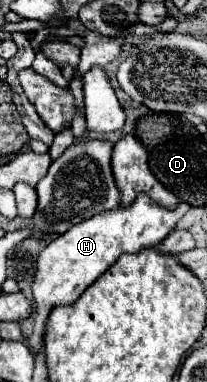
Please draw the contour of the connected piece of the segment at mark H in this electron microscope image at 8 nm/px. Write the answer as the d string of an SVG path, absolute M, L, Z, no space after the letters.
M140 193L132 205L102 211L78 223L76 227L70 227L66 233L56 237L48 247L44 247L38 255L38 271L32 283L36 313L20 321L22 331L26 331L28 347L34 353L40 351L44 323L48 321L48 315L56 305L72 305L112 263L116 263L116 259L122 253L138 253L146 247L160 245L188 209L190 207L186 203L180 203L174 209L166 209L158 205L154 199L150 199L146 193Z

